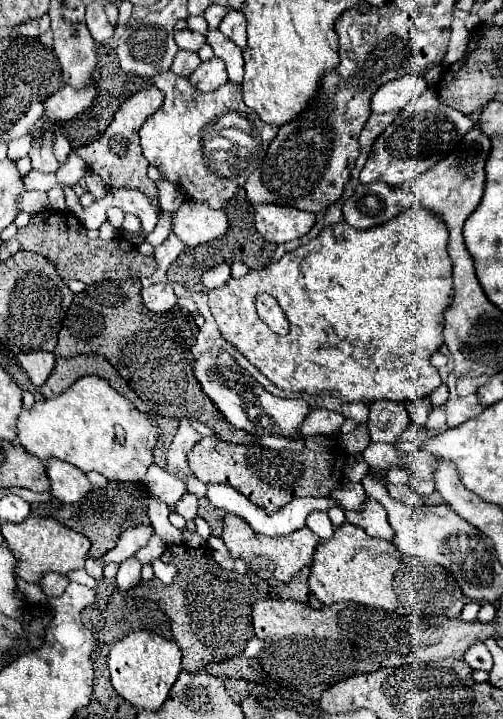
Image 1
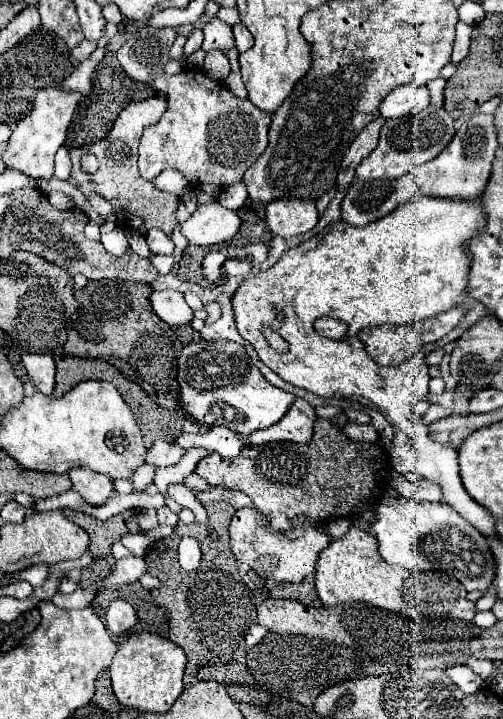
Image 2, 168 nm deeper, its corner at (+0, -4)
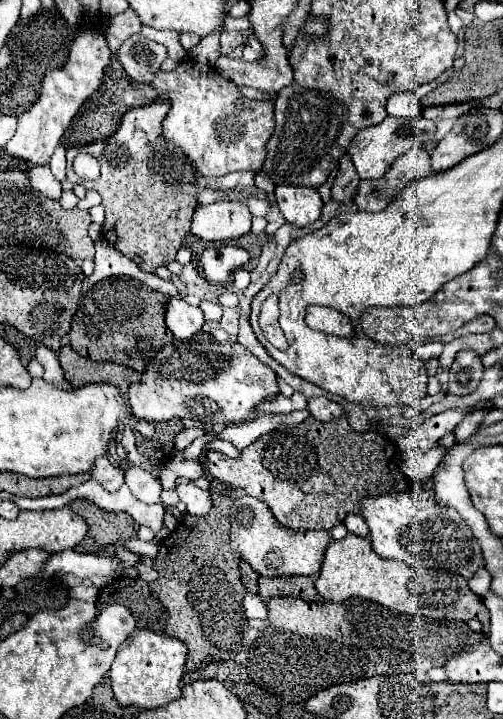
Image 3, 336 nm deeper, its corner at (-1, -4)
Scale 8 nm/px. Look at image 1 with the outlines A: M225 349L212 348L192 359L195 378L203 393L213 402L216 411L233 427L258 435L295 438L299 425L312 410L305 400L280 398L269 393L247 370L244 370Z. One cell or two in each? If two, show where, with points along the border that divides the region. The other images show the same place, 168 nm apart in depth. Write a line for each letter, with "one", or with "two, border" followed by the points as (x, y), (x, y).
A: one

